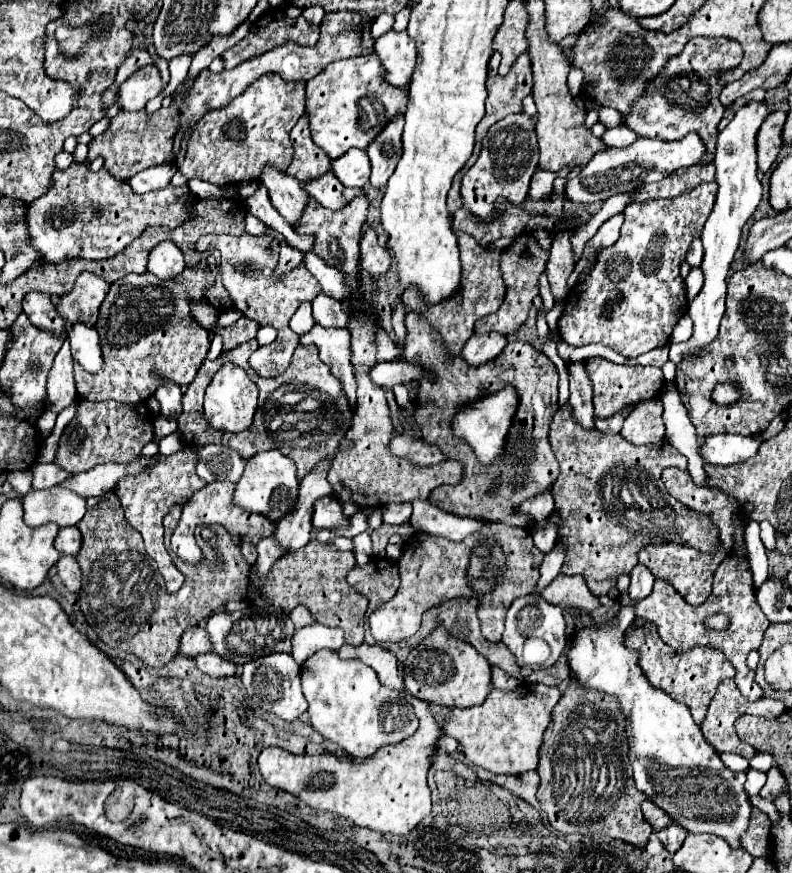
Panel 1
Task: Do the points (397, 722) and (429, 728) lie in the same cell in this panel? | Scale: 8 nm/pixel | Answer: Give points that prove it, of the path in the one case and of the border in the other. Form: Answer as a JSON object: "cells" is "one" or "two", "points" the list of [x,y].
{"cells":"two","points":[[384,747],[386,744],[402,742],[402,740],[409,738],[418,731],[419,718],[416,716],[414,707],[410,699],[407,699],[407,696]]}

